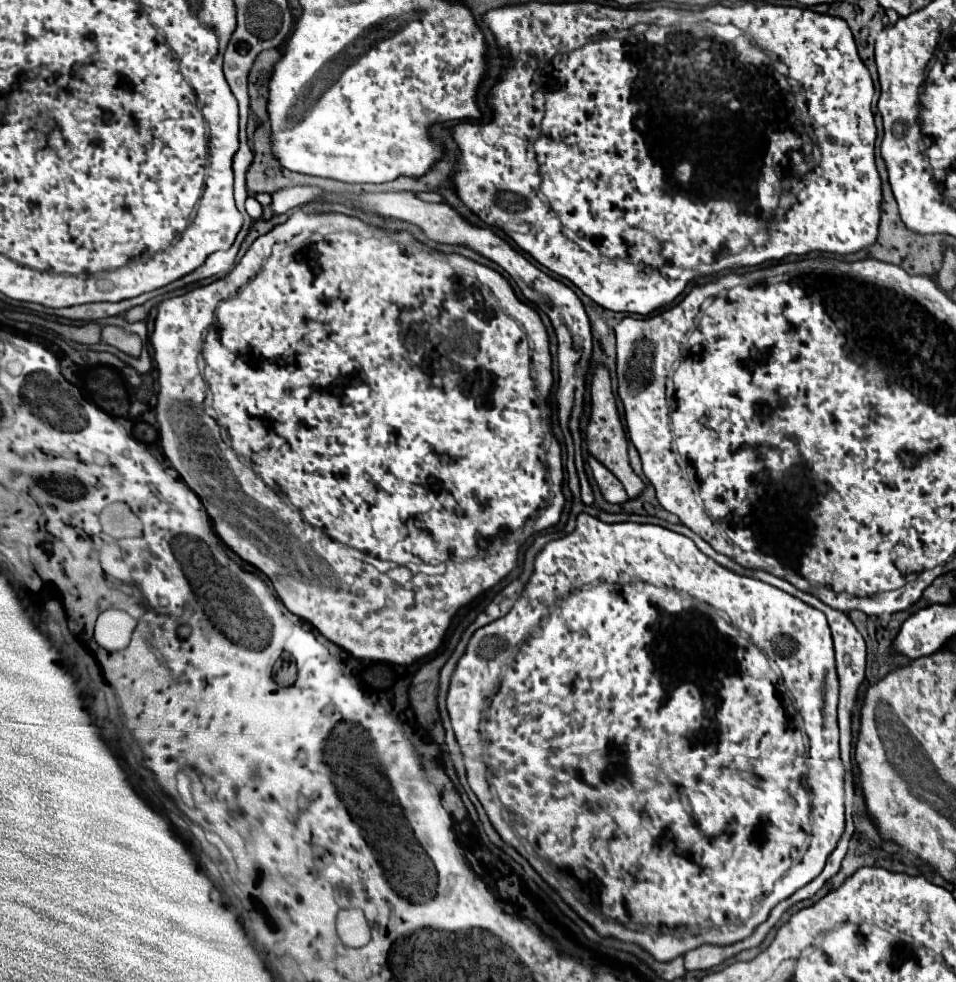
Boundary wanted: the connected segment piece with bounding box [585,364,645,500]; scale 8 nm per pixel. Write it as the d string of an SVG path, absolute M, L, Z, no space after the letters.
M597 366L593 370L593 376L591 376L591 414L589 414L589 426L585 430L585 438L587 438L587 448L589 452L603 464L607 466L625 486L625 492L627 492L627 498L629 500L637 500L643 490L645 490L645 484L643 480L633 472L633 468L629 466L629 456L627 456L627 438L625 438L625 430L623 430L623 424L621 424L621 418L619 418L619 412L617 412L617 404L615 404L615 396L613 396L613 390L611 390L611 376L609 376L609 370L607 366Z

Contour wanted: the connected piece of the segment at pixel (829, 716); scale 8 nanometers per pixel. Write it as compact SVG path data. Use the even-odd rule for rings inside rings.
M581 512L581 514L577 516L577 526L575 526L575 530L573 530L571 534L567 534L567 536L563 536L563 538L559 538L559 540L547 542L547 544L543 546L543 550L535 556L533 574L529 576L529 580L527 580L527 584L525 584L521 596L519 596L517 602L513 604L513 608L511 608L505 616L501 616L499 620L495 620L495 622L491 622L491 624L479 628L479 630L469 638L467 650L465 650L465 654L459 658L457 668L455 668L455 672L453 672L453 676L451 676L451 682L449 682L447 712L449 712L449 720L451 720L451 726L453 726L453 732L455 732L455 740L457 740L459 748L461 748L461 754L463 754L465 770L467 770L467 782L469 782L471 790L477 794L479 802L483 804L483 808L485 808L485 812L487 812L487 816L489 816L493 828L495 828L497 834L501 836L501 840L503 840L505 844L513 846L523 858L527 858L529 864L535 868L535 872L537 872L537 874L539 874L539 876L541 876L541 878L543 878L543 880L545 880L545 882L547 882L547 884L549 884L549 886L569 904L569 906L571 906L571 910L583 918L599 936L603 936L603 938L617 938L617 940L623 940L623 942L633 942L633 944L637 944L637 946L645 946L645 944L647 944L645 950L647 950L655 960L665 962L665 960L673 960L673 958L677 958L677 956L683 956L685 952L699 948L699 946L703 946L703 944L727 946L727 944L735 944L735 942L739 942L739 940L745 940L747 936L751 936L751 932L753 932L761 922L767 920L771 908L773 908L777 902L789 898L795 890L803 888L803 886L809 884L813 878L817 878L817 876L821 874L821 870L823 870L823 866L825 866L829 854L835 850L835 846L837 846L837 842L839 842L839 838L841 838L841 834L843 834L843 828L845 828L845 816L843 816L843 776L845 776L845 768L843 768L841 758L839 758L837 692L835 692L835 690L833 690L833 692L827 692L827 686L825 686L825 678L831 676L833 672L835 672L835 658L833 658L831 630L829 630L829 624L827 624L825 614L821 614L819 610L807 606L807 604L801 602L801 600L795 600L793 596L787 596L785 592L777 590L775 586L769 586L769 584L765 584L765 582L761 582L761 580L755 580L755 578L751 578L751 576L735 574L733 570L729 570L729 568L717 564L715 560L711 560L709 556L705 556L703 552L699 552L697 546L693 544L693 540L689 540L689 538L677 534L677 532L671 532L671 530L667 530L667 528L653 526L653 524L635 524L635 522L605 524L605 522L601 522L601 520L593 518L593 516L589 516L587 512ZM497 678L499 678L499 688L497 688L495 694L491 694L491 698L485 702L485 696L495 688ZM479 726L481 726L481 758L479 758ZM503 808L505 808L507 812L513 814L513 826L511 826L513 830L509 830L509 820L503 816ZM555 871L559 872L566 881L568 881L569 877L574 878L575 876L575 878L583 884L583 888L589 890L591 896L597 898L599 910L596 911L590 905L587 905L587 902L582 902L579 896L575 896L575 890L577 890L577 888L569 888L567 882L565 882L565 886L555 886ZM633 924L635 924L635 928L639 928L639 930L647 930L651 936L633 936L633 930L625 928L625 926L633 926Z

